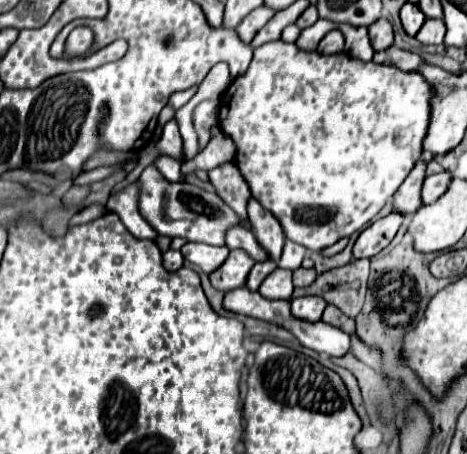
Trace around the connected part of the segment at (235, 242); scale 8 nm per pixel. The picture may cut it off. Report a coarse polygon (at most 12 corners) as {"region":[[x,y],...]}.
{"region":[[233,224],[225,232],[229,250],[247,250],[257,262],[267,260],[249,228]]}

